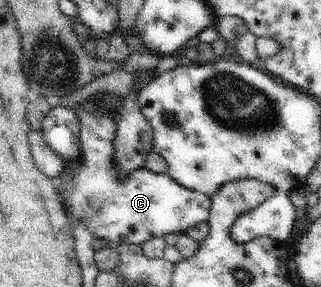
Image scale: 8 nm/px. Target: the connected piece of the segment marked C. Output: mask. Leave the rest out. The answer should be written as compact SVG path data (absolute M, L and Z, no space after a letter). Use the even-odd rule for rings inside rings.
M99 95L92 96L88 100L82 104L78 109L76 109L76 115L80 120L81 130L79 133L79 140L81 143L81 158L80 161L70 169L64 170L63 174L60 176L60 192L62 192L62 201L64 202L64 208L68 208L68 216L72 216L76 222L80 223L84 222L87 228L92 232L92 235L95 238L102 238L102 240L106 240L108 248L116 249L116 246L127 243L132 245L142 245L145 240L149 240L153 237L164 237L165 234L173 234L173 233L186 233L191 227L197 226L198 224L203 224L209 220L209 215L211 212L212 200L210 197L205 196L197 191L192 191L182 186L179 186L177 183L174 183L166 173L152 173L150 170L147 170L145 167L138 168L136 171L129 173L127 176L123 173L120 173L118 169L116 169L116 163L114 161L114 140L116 138L116 130L118 115L116 115L113 111L107 111L104 113L101 110L101 106L105 105L106 101L102 101L99 98Z

